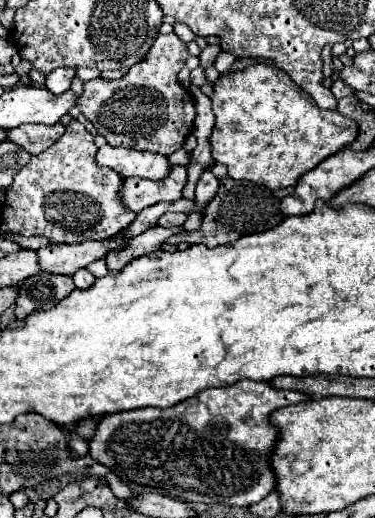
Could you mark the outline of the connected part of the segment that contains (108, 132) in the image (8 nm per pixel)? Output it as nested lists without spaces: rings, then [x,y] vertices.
[[[159,34],[151,52],[147,52],[143,62],[135,64],[127,76],[119,80],[97,78],[85,82],[85,90],[79,96],[77,106],[111,146],[149,150],[169,156],[183,148],[197,116],[193,96],[177,80],[179,70],[185,68],[187,56],[187,46],[175,34]]]

